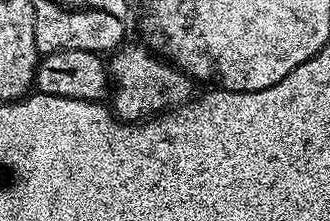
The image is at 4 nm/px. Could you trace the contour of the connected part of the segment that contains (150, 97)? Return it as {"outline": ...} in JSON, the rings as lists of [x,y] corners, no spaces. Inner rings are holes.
{"outline":[[[130,41],[124,42],[110,56],[109,79],[113,84],[109,95],[112,103],[110,106],[115,118],[124,121],[142,121],[161,115],[172,107],[186,103],[193,95],[193,80],[190,75],[179,70],[166,58],[160,57],[150,46],[142,47],[141,44]]]}

